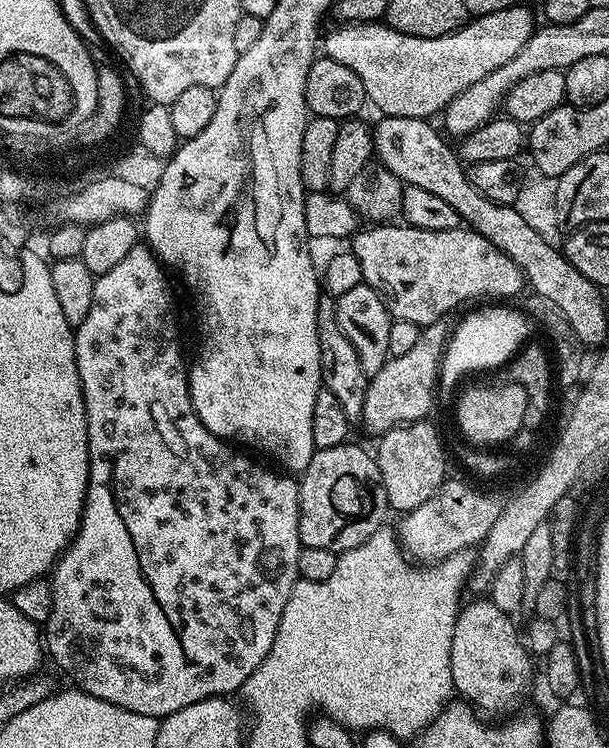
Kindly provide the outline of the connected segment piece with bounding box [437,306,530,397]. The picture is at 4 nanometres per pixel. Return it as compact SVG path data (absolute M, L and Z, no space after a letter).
M486 306L481 312L466 315L460 324L455 325L437 373L437 389L442 396L451 397L466 374L492 370L504 363L507 365L515 357L530 338L529 317L521 312L508 306Z

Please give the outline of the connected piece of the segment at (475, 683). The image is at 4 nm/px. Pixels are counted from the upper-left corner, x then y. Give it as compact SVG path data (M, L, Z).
M491 598L472 600L469 604L467 601L456 614L450 642L452 686L467 703L477 709L502 711L516 696L527 690L532 680L534 660L522 639L521 629L519 632L512 620L515 619L509 613L494 606Z

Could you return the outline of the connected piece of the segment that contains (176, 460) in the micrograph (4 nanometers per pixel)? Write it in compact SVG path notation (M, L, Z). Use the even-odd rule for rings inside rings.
M132 248L114 270L106 270L106 274L96 277L90 314L86 314L82 326L74 329L78 378L82 382L88 423L88 489L76 537L60 553L60 559L50 573L54 610L50 610L48 623L42 628L47 655L50 660L52 656L53 662L76 683L73 685L79 691L119 708L134 710L134 714L157 718L174 714L182 710L182 706L194 706L194 702L202 702L211 696L239 693L243 689L246 678L258 670L262 658L266 658L270 646L274 646L274 634L278 634L282 610L286 610L286 602L298 579L298 554L302 547L298 534L299 483L283 471L271 472L266 465L235 452L229 441L210 434L190 402L188 368L180 349L180 332L176 329L176 300L172 297L167 275L169 273L151 248Z

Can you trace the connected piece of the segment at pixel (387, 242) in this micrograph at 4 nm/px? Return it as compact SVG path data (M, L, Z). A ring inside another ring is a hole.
M385 222L375 226L364 226L359 229L351 237L350 251L356 255L359 264L362 265L362 278L364 283L369 284L388 305L388 312L392 315L393 320L405 320L406 322L414 322L418 325L433 324L439 320L445 319L455 310L459 304L464 304L467 300L480 300L483 296L512 296L516 292L516 288L512 284L521 283L522 277L520 269L515 266L509 266L510 261L507 256L502 254L502 250L498 250L498 246L494 246L486 238L482 238L482 234L478 234L472 228L461 226L459 228L451 228L450 230L426 230L425 228L413 228L404 222Z

